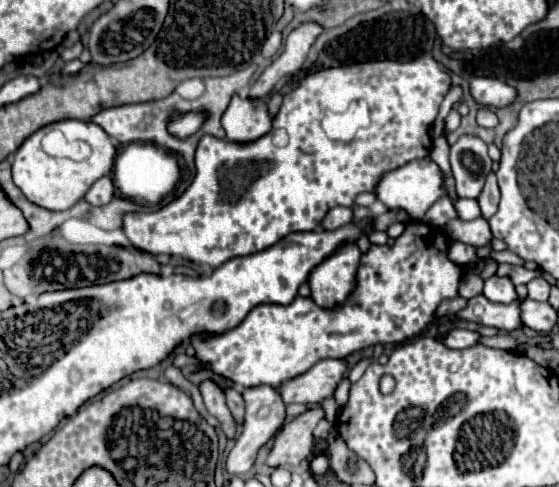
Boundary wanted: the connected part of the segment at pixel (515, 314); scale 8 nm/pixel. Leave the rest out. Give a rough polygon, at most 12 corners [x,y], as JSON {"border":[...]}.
{"border":[[526,285],[510,305],[478,295],[458,317],[512,333],[522,327]]}

